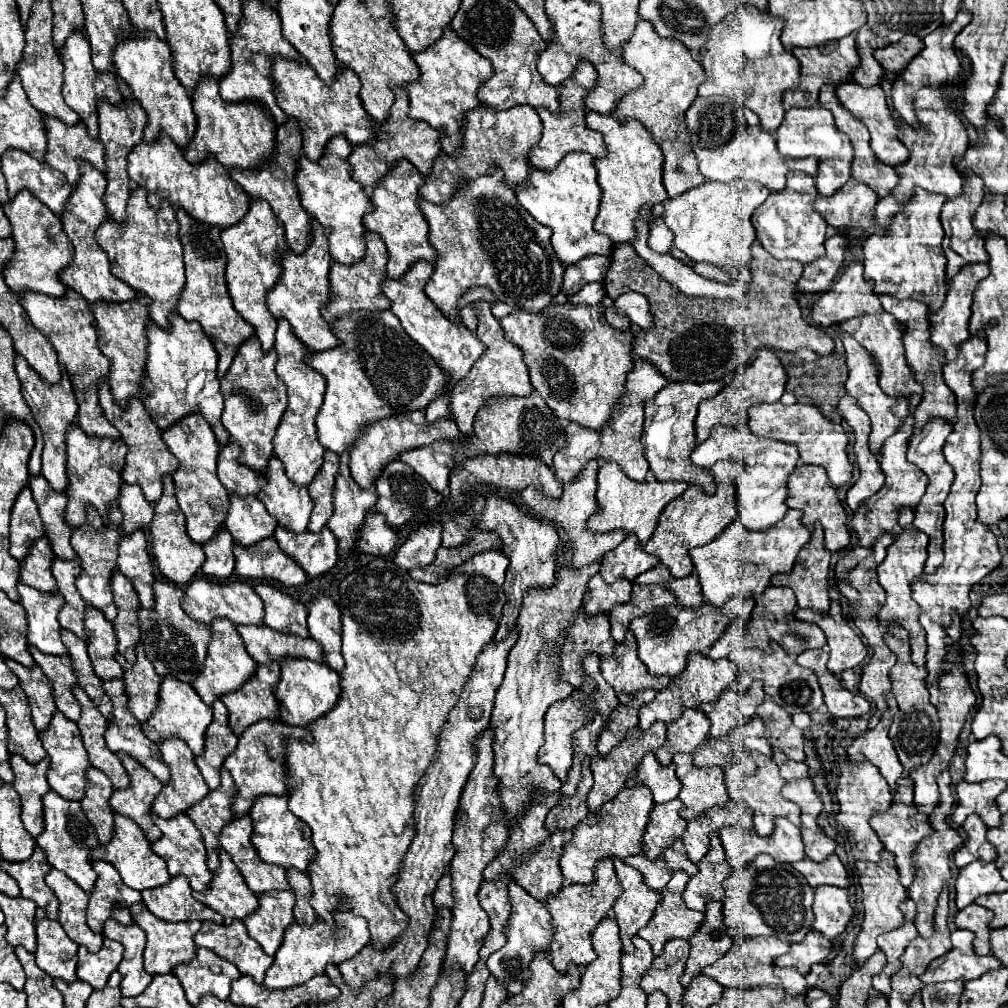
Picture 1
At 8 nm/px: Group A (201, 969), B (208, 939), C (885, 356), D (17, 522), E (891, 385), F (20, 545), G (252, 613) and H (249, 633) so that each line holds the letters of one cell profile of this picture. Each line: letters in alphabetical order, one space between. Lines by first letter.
A
B
C E
D F
G
H

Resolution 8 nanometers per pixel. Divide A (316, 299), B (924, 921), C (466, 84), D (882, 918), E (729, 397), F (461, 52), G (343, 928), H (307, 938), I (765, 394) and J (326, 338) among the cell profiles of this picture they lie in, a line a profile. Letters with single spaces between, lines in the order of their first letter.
A J
B
C F
D
E I
G H

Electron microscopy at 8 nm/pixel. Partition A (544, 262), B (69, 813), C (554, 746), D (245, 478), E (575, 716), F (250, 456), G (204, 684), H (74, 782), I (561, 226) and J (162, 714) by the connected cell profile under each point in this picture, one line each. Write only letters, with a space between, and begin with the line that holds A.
A
B
C E
D
F
G
H
I
J

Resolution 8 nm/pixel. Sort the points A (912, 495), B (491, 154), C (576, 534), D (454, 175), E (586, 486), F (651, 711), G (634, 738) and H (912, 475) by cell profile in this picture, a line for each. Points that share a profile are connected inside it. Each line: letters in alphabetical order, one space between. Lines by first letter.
A H
B D
C E
F
G

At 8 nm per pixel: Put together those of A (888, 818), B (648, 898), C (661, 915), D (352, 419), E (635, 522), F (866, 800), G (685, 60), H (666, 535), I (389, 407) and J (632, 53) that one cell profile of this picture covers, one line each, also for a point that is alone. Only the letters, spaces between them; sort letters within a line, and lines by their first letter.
A
B
C
D I
E
F
G J
H

